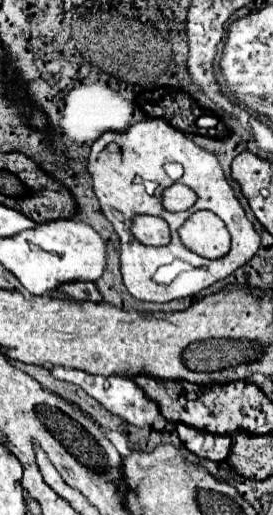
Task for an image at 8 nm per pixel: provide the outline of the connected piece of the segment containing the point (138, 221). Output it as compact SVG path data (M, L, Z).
M135 215L131 223L131 231L143 245L167 245L171 241L167 221L159 217Z

